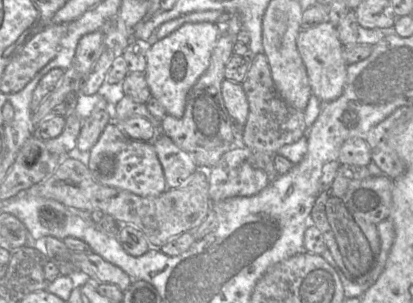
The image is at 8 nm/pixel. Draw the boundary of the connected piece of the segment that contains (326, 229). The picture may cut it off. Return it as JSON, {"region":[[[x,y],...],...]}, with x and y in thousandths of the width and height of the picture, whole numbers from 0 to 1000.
{"region":[[[826,541],[804,607],[770,637],[751,703],[751,739],[763,743],[816,871],[816,898],[852,931],[879,931],[908,884],[920,832],[913,743],[860,703],[835,660],[845,611],[901,584],[889,548]]]}

